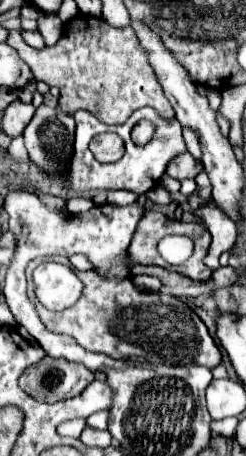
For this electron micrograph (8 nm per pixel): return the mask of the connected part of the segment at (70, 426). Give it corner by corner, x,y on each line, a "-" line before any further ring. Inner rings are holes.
77,417
71,421
65,421
63,425
59,425
59,435
67,435
67,437
79,437
81,431
87,427
87,419

